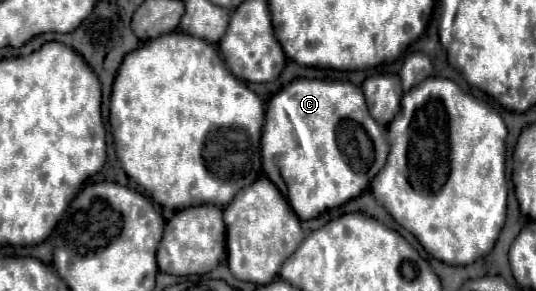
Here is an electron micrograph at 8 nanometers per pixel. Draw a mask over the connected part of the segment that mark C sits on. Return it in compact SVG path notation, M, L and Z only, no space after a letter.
M301 77L266 103L262 169L275 185L285 187L285 197L301 219L313 219L325 209L359 197L385 165L389 143L383 136L384 127L371 119L363 93L355 87L353 83Z

